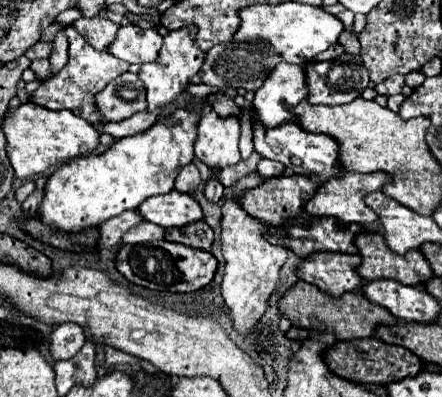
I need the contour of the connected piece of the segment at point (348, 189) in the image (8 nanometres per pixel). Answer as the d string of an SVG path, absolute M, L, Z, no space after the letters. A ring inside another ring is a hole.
M344 171L344 175L340 175L340 179L328 179L328 183L320 183L316 189L316 195L312 195L312 199L308 203L304 203L304 211L312 217L328 215L328 217L340 219L344 223L358 223L358 225L374 223L378 219L378 215L364 203L364 195L378 191L384 183L388 183L388 175L382 171L374 171L374 173L366 173L366 175Z

